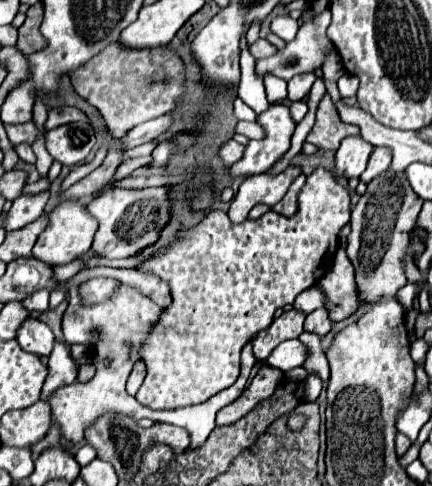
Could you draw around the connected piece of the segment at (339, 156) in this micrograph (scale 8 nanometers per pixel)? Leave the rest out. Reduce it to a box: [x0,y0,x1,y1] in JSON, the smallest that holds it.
[336,136,372,178]

